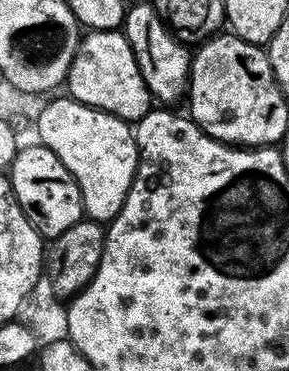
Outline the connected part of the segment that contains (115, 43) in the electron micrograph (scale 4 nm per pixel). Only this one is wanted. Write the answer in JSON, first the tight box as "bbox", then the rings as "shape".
{"bbox":[69,30,152,122],"shape":[[[90,30],[81,37],[78,53],[70,67],[69,88],[69,95],[73,99],[90,108],[98,108],[101,112],[110,112],[127,122],[137,122],[152,108],[152,97],[140,74],[140,66],[136,66],[132,46],[118,30],[113,32]]]}

